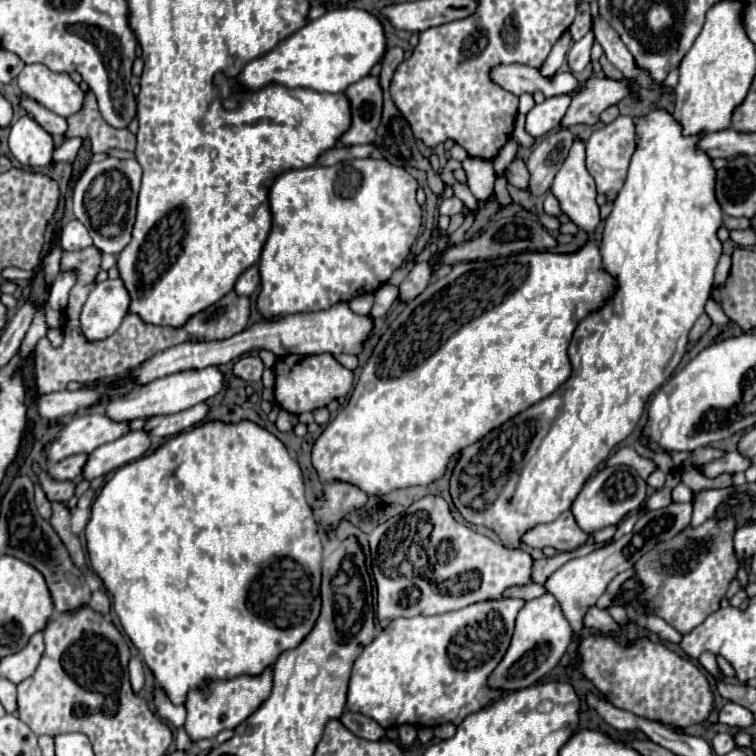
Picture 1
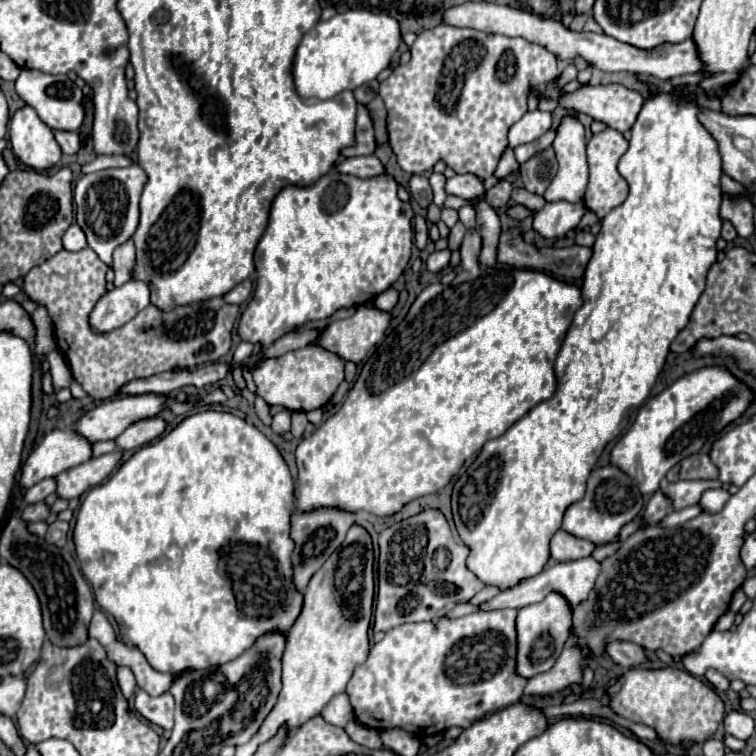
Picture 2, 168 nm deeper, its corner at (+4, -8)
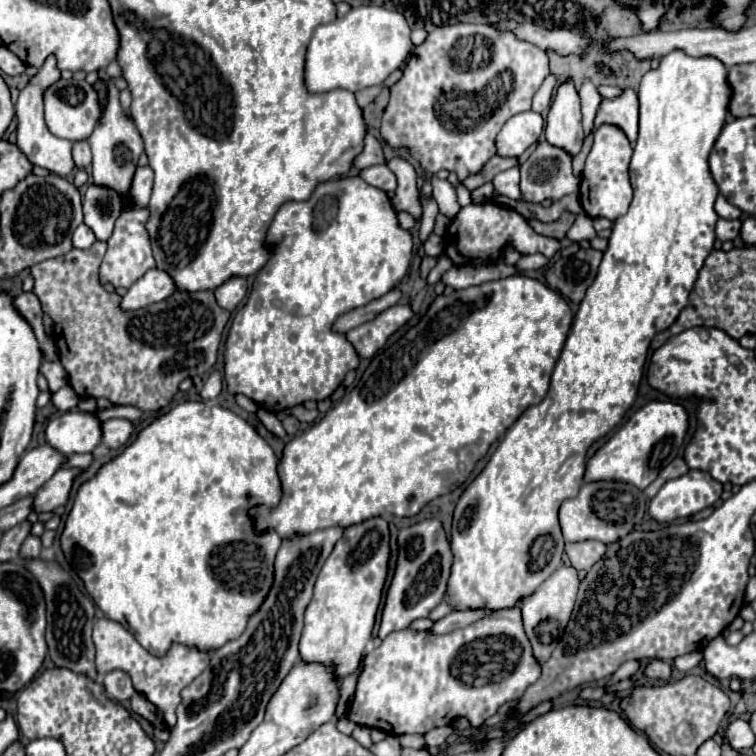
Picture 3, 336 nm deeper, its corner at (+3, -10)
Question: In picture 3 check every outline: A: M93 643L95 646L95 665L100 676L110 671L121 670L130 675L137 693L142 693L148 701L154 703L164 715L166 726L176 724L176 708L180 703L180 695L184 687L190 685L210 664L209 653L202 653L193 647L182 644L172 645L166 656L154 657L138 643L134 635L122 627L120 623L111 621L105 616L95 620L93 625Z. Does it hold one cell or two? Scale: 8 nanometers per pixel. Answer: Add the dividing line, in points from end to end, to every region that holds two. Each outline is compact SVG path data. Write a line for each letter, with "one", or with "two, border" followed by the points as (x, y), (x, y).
A: one

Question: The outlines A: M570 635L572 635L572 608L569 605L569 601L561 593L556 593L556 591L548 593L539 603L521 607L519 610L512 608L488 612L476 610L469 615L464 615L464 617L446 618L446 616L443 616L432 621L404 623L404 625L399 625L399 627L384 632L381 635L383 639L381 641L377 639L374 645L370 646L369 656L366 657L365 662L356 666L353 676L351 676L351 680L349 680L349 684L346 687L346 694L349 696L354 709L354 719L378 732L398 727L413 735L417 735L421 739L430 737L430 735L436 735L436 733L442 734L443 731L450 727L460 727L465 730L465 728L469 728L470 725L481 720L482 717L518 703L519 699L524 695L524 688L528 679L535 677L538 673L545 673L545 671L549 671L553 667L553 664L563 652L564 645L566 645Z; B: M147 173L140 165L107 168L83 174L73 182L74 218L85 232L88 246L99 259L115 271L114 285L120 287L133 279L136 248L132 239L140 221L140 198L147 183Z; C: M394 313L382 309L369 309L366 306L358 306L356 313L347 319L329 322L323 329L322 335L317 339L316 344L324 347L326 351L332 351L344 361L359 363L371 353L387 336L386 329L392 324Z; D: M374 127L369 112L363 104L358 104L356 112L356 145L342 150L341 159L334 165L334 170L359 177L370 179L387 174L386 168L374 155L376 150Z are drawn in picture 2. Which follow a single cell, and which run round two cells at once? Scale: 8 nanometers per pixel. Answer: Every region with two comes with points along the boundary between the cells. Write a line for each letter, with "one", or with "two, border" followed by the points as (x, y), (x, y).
A: two, border (518, 610), (515, 617), (516, 670), (527, 679)
B: two, border (131, 238), (127, 238), (112, 252), (110, 266)
C: one
D: two, border (373, 154), (357, 156), (341, 158)

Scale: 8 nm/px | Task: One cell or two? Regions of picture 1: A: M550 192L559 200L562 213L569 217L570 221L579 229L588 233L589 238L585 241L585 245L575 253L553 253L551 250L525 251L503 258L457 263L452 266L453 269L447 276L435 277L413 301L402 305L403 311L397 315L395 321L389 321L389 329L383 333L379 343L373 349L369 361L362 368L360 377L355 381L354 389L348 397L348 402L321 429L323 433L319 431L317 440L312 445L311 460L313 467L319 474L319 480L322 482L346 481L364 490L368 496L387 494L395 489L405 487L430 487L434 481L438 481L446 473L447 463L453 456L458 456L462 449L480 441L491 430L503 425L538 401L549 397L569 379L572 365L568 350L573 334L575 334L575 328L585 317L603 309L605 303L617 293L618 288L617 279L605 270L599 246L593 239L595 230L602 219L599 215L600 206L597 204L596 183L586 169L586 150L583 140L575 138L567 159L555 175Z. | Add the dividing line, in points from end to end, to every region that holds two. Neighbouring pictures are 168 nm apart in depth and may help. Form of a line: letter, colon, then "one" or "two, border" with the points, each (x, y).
A: one

